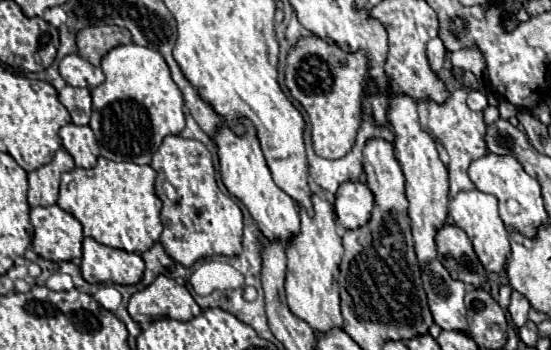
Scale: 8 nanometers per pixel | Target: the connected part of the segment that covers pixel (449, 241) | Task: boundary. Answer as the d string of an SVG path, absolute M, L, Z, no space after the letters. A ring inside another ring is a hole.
M444 224L436 230L436 248L438 260L450 272L454 280L464 284L480 286L486 282L486 270L482 268L480 260L474 254L472 242L468 240L466 232L454 224Z

